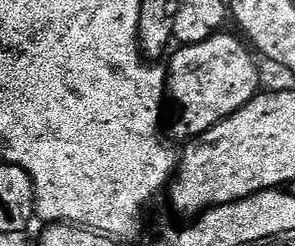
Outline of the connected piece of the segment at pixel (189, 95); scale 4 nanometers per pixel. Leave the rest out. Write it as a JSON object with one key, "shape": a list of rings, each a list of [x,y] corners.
{"shape":[[[221,31],[202,43],[180,45],[177,53],[171,54],[172,62],[166,65],[166,109],[172,112],[168,129],[180,143],[202,136],[210,127],[246,107],[261,92],[253,50],[236,37]]]}

